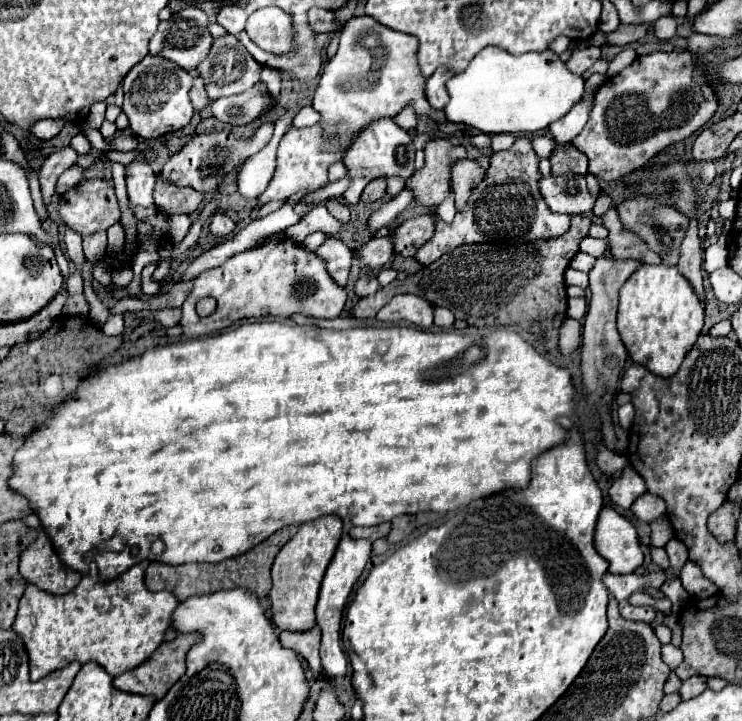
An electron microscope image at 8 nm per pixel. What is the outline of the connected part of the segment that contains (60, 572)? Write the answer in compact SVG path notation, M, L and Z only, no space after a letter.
M40 532L38 540L20 556L20 574L28 584L54 596L72 592L82 578L58 558L44 532Z

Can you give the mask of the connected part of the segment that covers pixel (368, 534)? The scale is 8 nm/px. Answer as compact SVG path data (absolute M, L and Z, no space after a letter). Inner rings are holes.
M384 522L380 526L372 526L372 528L358 528L358 526L352 526L350 528L350 536L352 538L366 538L366 540L378 540L378 538L384 538L388 532L390 532L392 524L390 522Z

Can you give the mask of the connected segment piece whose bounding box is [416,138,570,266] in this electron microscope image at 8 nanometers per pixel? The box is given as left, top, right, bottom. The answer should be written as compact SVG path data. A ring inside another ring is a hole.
M518 138L510 150L496 152L490 158L486 178L474 188L470 196L470 206L456 214L452 224L444 224L438 220L438 228L434 238L426 242L416 252L416 260L424 266L436 262L446 252L462 246L462 244L482 244L484 238L500 236L500 238L526 238L532 240L550 240L566 234L570 228L568 214L552 212L540 192L540 170L538 170L538 156L532 150L528 138Z

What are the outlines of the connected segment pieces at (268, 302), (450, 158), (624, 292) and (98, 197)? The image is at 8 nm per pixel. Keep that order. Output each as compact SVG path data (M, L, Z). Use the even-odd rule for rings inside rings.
M284 238L282 242L276 242L276 244L268 242L268 244L260 244L256 248L238 252L230 260L226 260L220 268L212 268L212 270L202 272L194 280L194 290L182 306L182 320L180 320L180 326L184 328L182 338L198 338L198 336L228 328L240 320L262 318L262 316L288 318L292 314L304 314L304 316L312 316L312 318L338 318L340 312L344 310L344 302L346 302L346 290L338 288L338 284L334 284L330 280L330 274L326 272L326 264L314 252ZM204 296L212 296L218 302L218 306L216 306L214 314L200 318L196 314L196 302Z
M436 138L428 142L424 152L426 152L426 164L422 170L416 170L410 176L406 188L414 194L416 204L436 208L450 196L452 164L468 158L468 154L464 146L452 146L446 138Z
M642 264L620 288L620 306L618 306L618 332L620 338L628 350L628 356L634 364L646 366L652 374L670 378L678 372L682 360L696 344L698 336L704 328L704 304L694 296L694 290L690 288L688 280L680 276L676 266L648 266Z
M100 178L84 180L62 196L60 216L82 236L108 230L120 220L114 186Z

